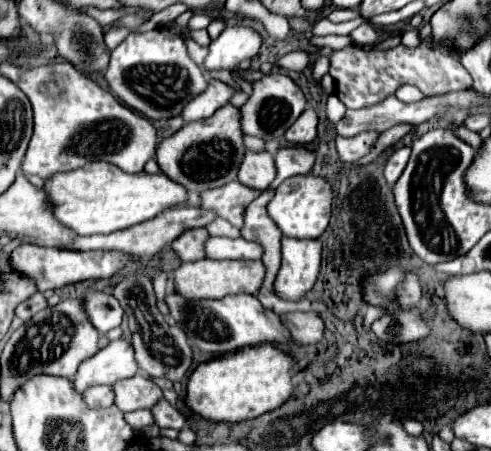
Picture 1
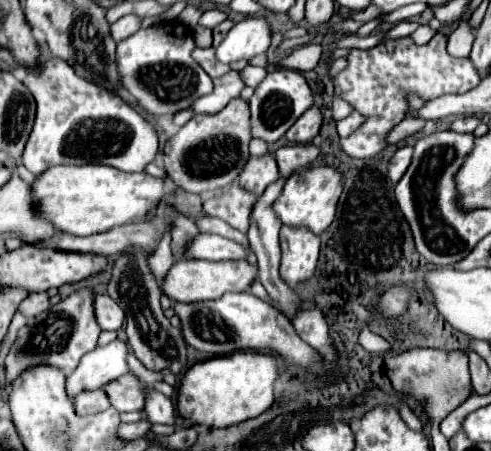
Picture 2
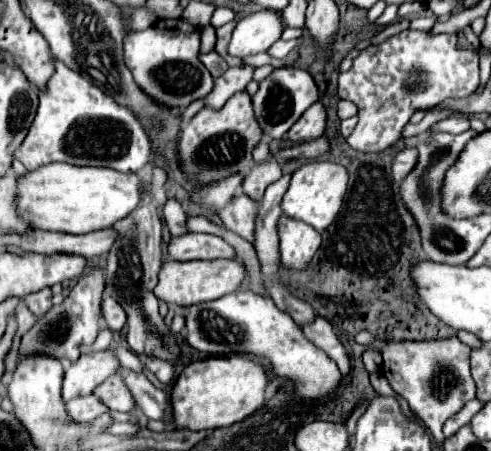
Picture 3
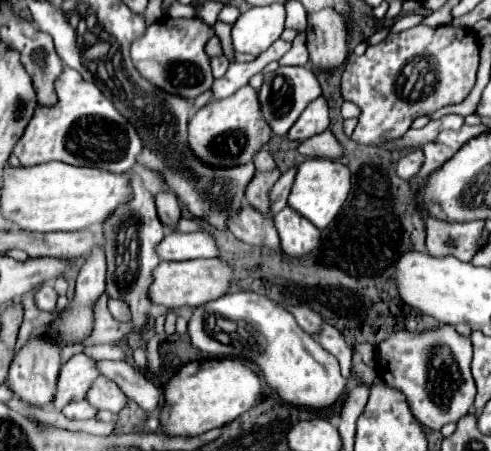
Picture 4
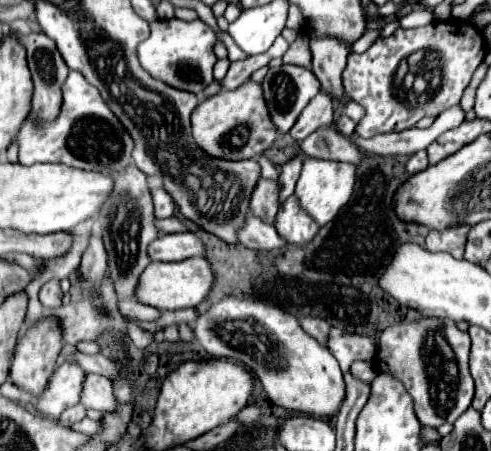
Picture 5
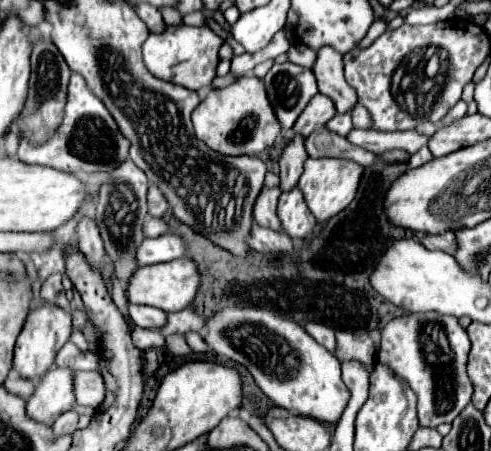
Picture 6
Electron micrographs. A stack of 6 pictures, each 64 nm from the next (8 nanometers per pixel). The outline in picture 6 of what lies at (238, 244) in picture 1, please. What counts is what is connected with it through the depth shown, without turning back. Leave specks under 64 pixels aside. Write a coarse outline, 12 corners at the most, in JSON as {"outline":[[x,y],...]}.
{"outline":[[174,234],[148,238],[136,250],[140,266],[186,256]]}

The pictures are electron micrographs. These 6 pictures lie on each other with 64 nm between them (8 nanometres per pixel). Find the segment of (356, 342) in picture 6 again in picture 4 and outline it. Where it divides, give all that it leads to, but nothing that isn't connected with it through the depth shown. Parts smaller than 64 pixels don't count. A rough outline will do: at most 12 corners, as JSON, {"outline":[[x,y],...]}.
{"outline":[[330,324],[314,336],[338,358],[342,376],[350,376],[354,348]]}

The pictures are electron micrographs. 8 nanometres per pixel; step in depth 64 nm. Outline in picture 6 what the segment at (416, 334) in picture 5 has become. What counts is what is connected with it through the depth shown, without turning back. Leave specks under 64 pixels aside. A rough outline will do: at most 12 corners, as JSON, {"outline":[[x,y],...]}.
{"outline":[[456,316],[382,328],[378,360],[418,396],[420,426],[470,402],[470,340]]}

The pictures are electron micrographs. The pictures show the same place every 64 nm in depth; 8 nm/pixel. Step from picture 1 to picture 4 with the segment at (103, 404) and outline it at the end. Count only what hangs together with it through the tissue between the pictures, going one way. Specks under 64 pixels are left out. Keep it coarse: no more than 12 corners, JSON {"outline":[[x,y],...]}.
{"outline":[[86,400],[68,404],[62,410],[70,420],[94,418],[94,410]]}

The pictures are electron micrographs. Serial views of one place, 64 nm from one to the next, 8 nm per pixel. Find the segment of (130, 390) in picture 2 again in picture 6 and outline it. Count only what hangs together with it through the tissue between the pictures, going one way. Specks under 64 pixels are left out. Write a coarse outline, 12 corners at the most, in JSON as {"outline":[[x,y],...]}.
{"outline":[[98,372],[74,374],[80,406],[100,408],[104,382]]}

